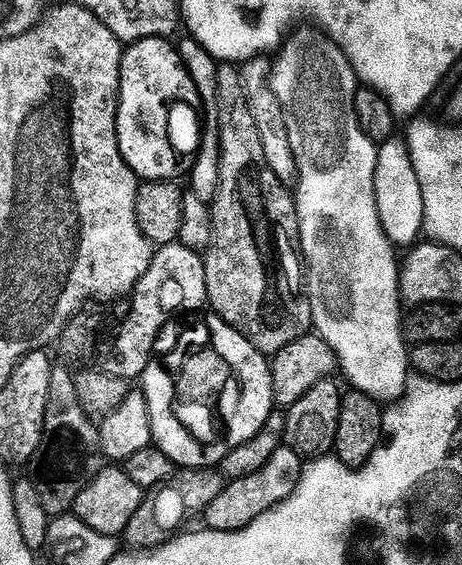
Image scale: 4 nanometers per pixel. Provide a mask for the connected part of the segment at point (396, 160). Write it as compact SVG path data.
M394 135L378 146L375 191L376 205L379 207L380 225L392 244L401 249L415 245L424 232L425 208L423 191L419 186L418 175L411 163L408 142Z

